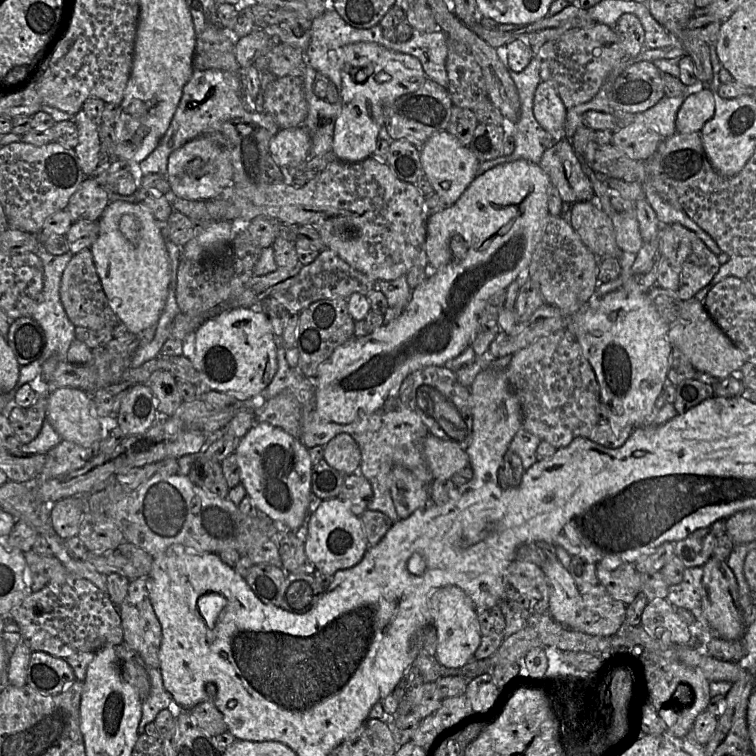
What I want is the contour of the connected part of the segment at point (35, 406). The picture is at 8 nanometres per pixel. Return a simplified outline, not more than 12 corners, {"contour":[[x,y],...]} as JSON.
{"contour":[[48,395],[8,416],[21,444],[37,437],[46,419]]}

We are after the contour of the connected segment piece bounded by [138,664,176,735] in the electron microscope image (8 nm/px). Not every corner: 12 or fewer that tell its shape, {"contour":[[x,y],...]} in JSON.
{"contour":[[142,665],[151,688],[142,702],[138,735],[161,710],[176,704],[164,687],[160,669]]}

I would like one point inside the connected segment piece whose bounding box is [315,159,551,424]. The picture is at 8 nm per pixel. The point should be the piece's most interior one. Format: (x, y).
(502, 214)

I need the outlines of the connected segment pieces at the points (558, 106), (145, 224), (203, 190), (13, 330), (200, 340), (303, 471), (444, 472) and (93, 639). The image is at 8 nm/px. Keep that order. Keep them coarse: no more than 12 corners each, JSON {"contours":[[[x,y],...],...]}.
{"contours":[[[540,81],[533,114],[553,141],[565,138],[567,109]],[[109,202],[90,247],[130,333],[156,326],[171,279],[162,224]],[[206,135],[171,153],[170,194],[212,199],[234,184],[228,154]],[[30,317],[13,320],[6,340],[20,366],[38,360],[44,330]],[[257,309],[204,321],[190,361],[200,393],[251,400],[277,372]],[[268,423],[235,454],[257,508],[291,531],[309,516],[309,449]],[[428,434],[422,453],[434,479],[451,479],[466,450]],[[70,572],[6,618],[63,659],[123,643],[118,607]]]}

